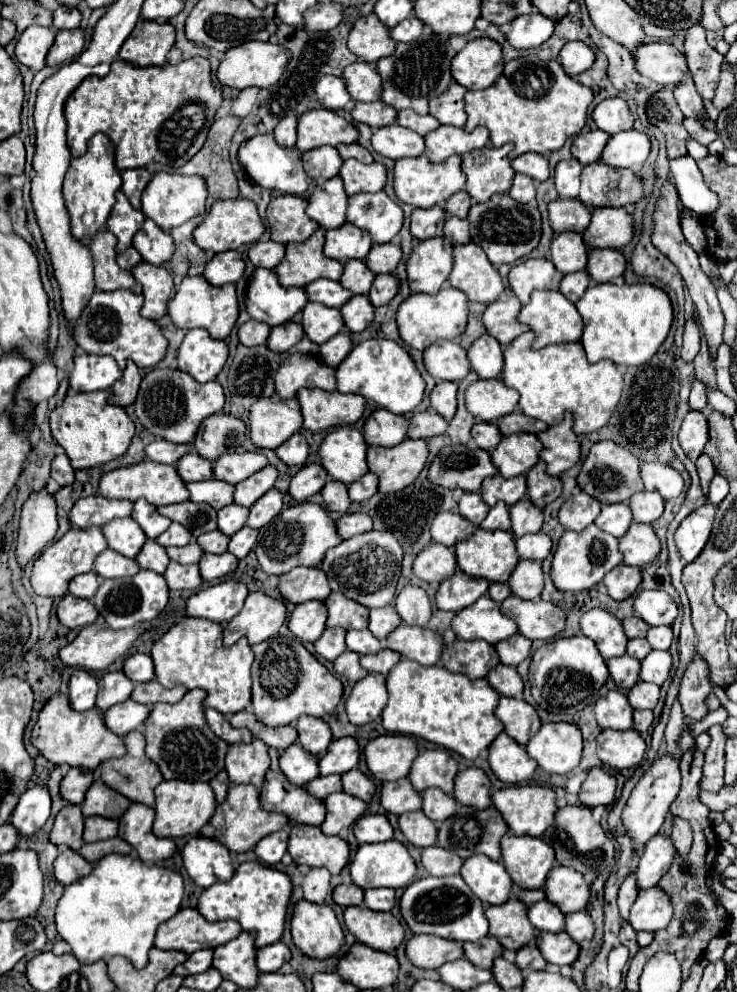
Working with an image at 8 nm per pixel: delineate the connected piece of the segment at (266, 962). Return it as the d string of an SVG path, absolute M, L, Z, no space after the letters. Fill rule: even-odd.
M282 941L256 949L256 967L262 973L274 973L288 961L290 961L290 949Z

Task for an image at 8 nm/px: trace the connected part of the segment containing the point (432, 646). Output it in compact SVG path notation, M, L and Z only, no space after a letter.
M400 625L386 637L386 647L398 651L406 659L416 659L420 665L436 665L440 661L444 641L440 633L428 627Z

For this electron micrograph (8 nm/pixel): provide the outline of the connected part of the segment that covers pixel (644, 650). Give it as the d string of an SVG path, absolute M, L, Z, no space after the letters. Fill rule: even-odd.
M632 639L632 641L628 641L626 653L630 657L636 657L638 661L642 661L648 655L648 651L650 651L650 645L648 645L646 639Z

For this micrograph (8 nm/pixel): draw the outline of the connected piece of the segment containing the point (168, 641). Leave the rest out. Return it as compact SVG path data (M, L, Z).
M192 617L182 619L152 645L150 655L156 667L156 681L162 687L170 689L176 685L184 685L186 689L204 689L206 699L202 701L202 705L218 709L224 717L250 707L250 665L254 661L252 649L246 639L238 641L232 647L224 647L220 623Z

